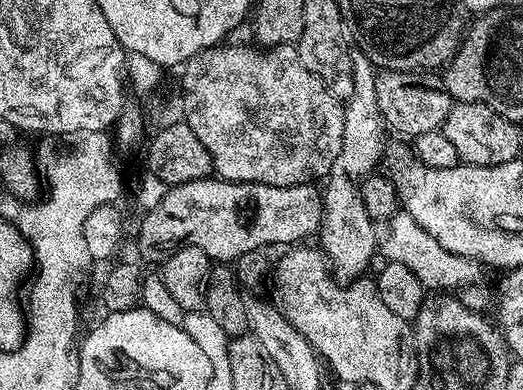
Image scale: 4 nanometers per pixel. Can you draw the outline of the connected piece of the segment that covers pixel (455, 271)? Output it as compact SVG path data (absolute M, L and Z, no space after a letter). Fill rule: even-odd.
M398 211L391 217L378 220L377 227L377 253L385 261L401 263L412 275L421 281L424 288L429 291L457 291L460 285L469 285L472 281L477 281L483 272L480 261L473 261L463 255L455 255L439 243L439 239L423 231L415 219L404 211Z

